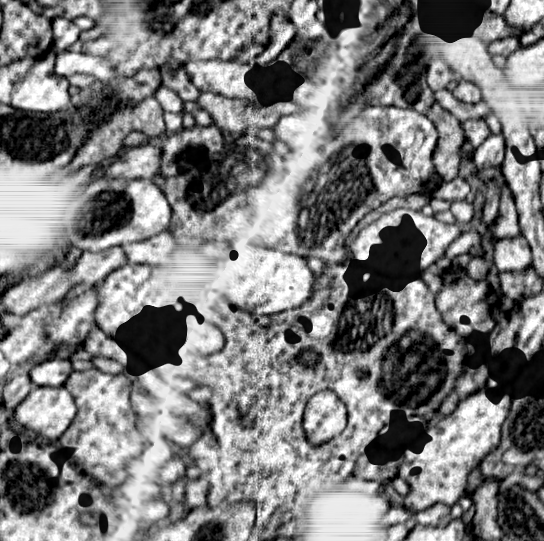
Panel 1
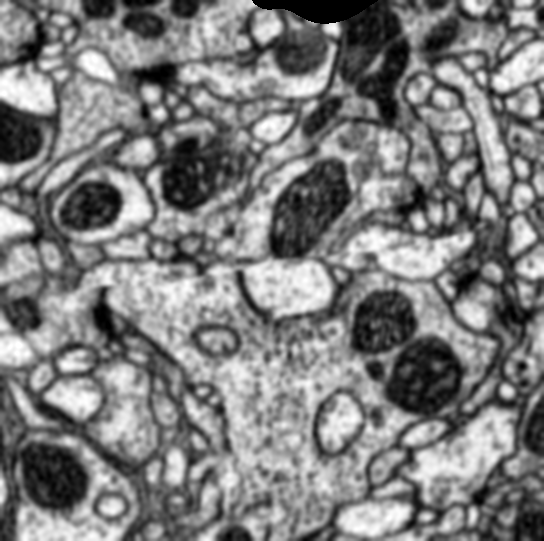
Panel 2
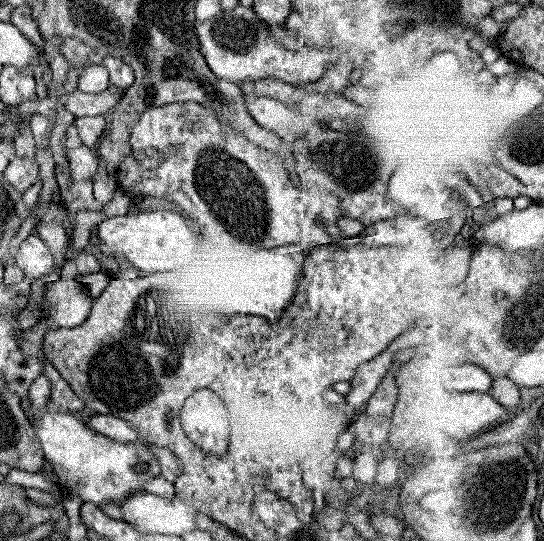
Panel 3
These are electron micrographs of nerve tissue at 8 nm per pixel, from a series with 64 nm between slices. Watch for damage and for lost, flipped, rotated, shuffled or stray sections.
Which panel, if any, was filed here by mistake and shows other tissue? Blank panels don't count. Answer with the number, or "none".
none

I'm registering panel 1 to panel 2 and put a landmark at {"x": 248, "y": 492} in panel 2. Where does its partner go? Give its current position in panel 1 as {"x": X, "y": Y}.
{"x": 233, "y": 488}

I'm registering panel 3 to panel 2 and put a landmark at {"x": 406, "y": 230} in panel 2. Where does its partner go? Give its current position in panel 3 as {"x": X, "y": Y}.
{"x": 132, "y": 213}

